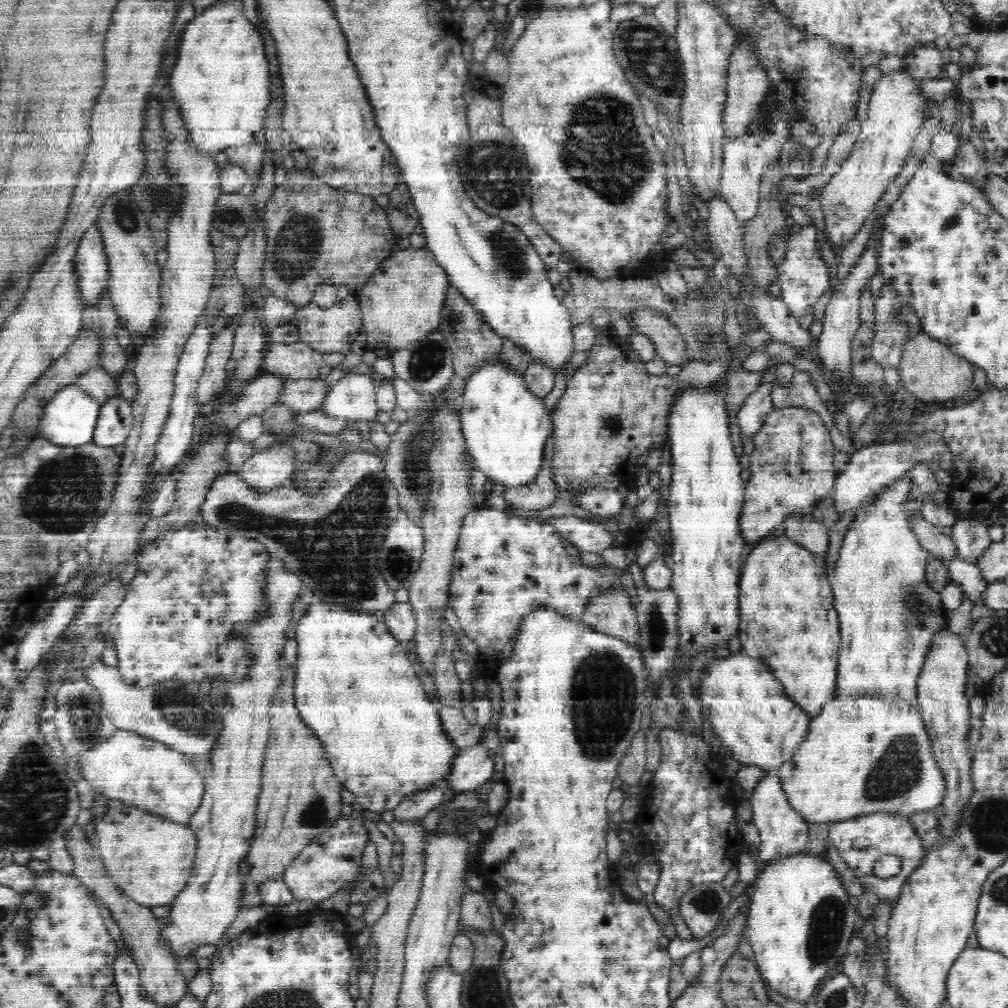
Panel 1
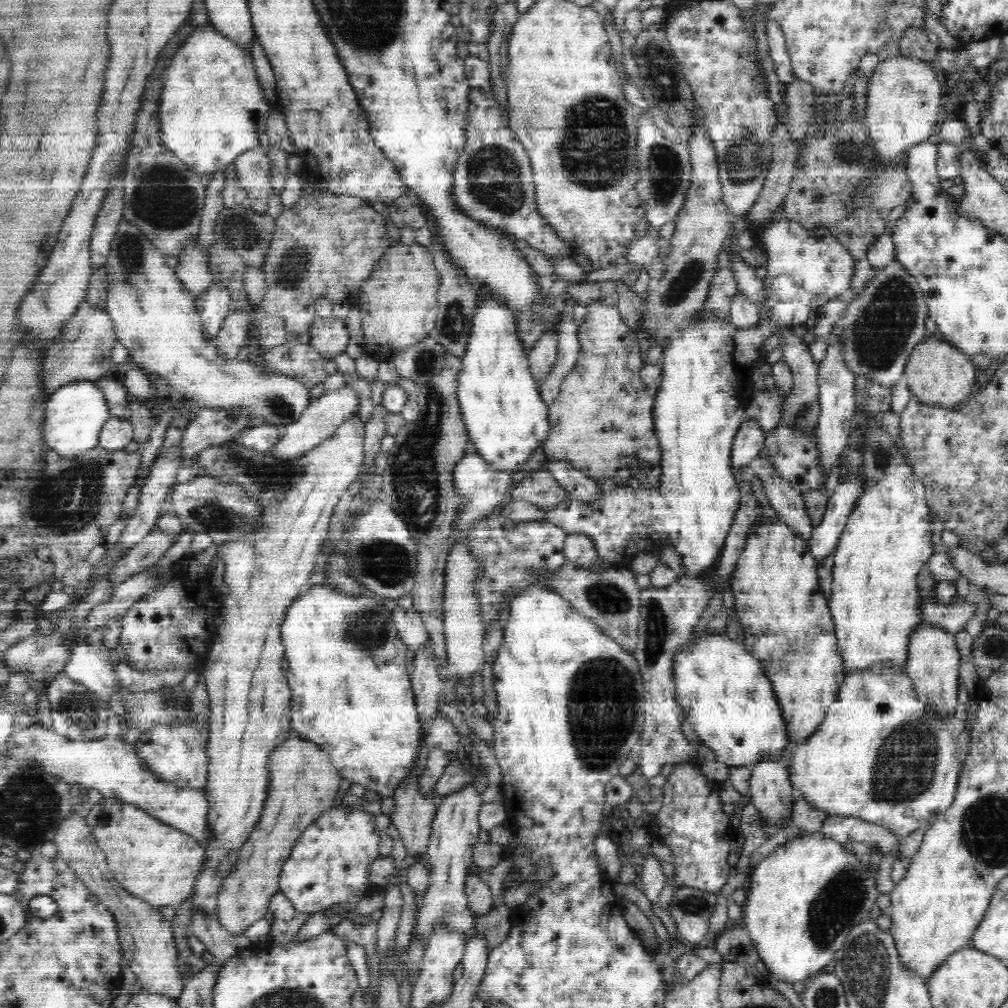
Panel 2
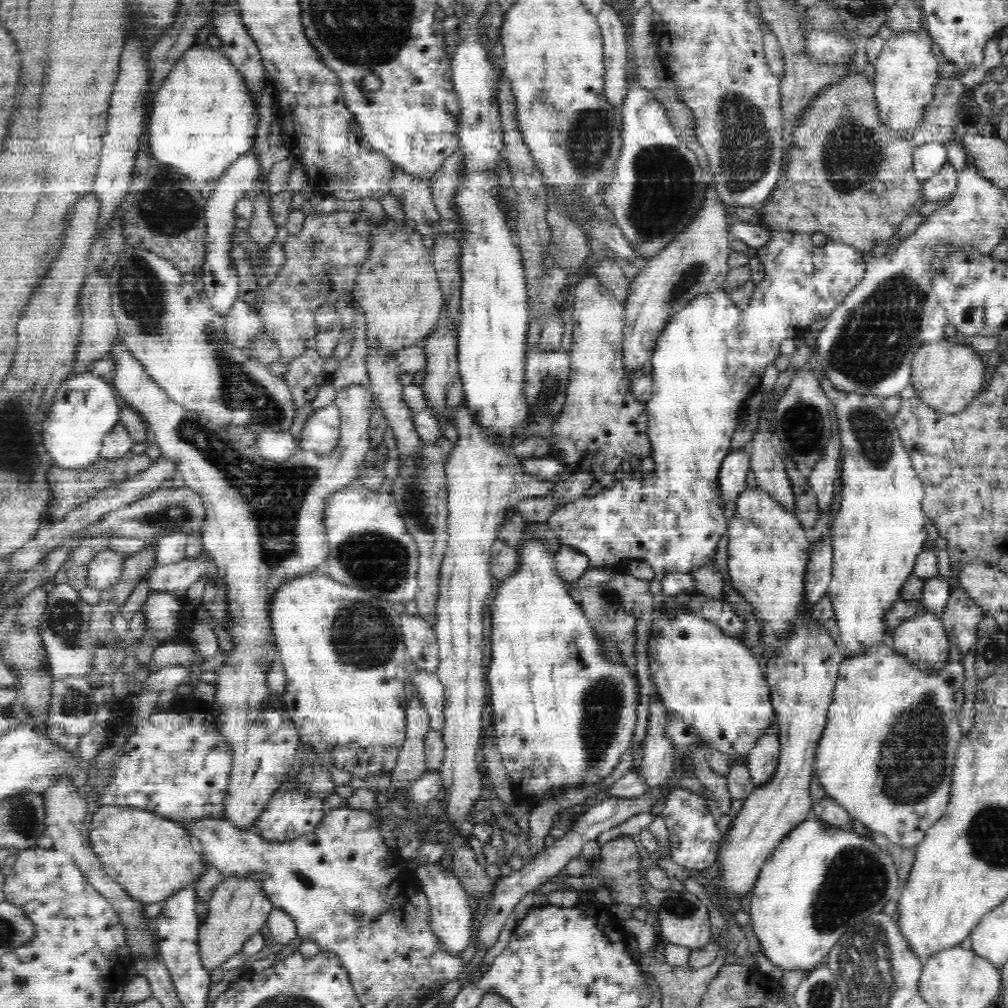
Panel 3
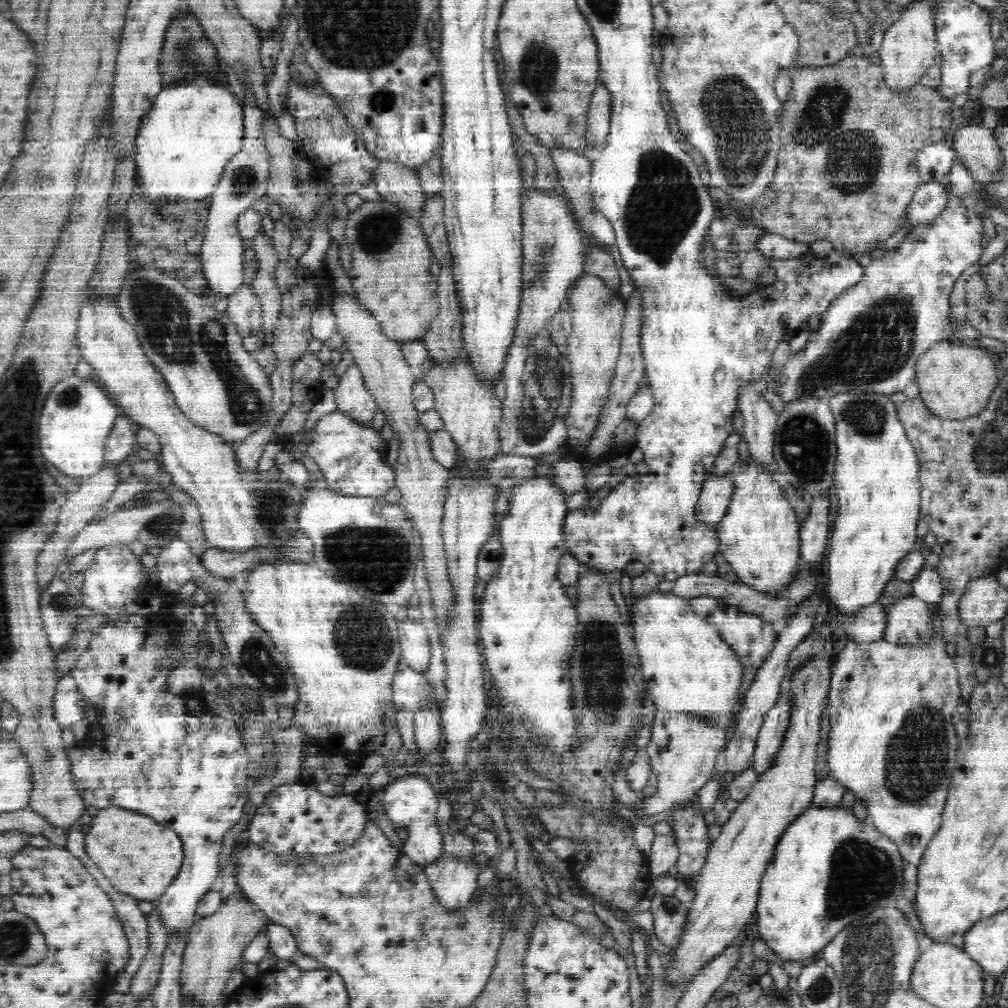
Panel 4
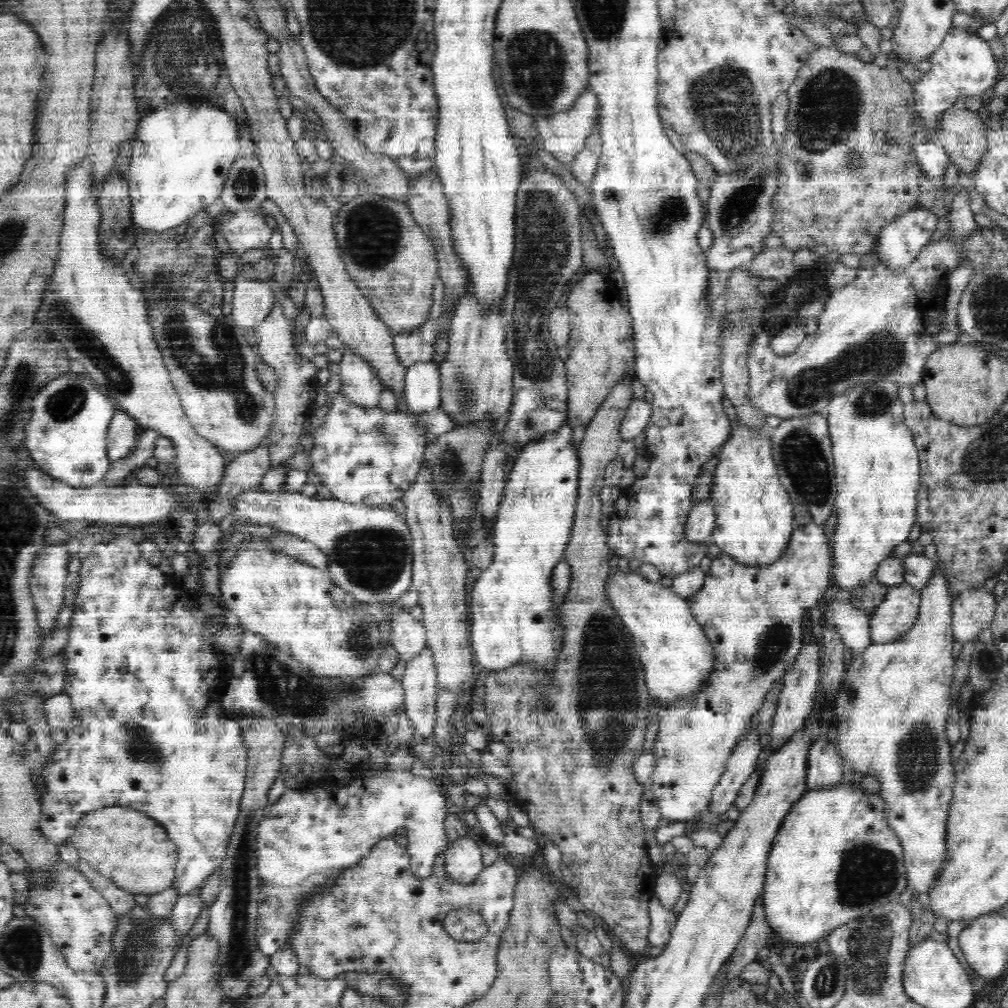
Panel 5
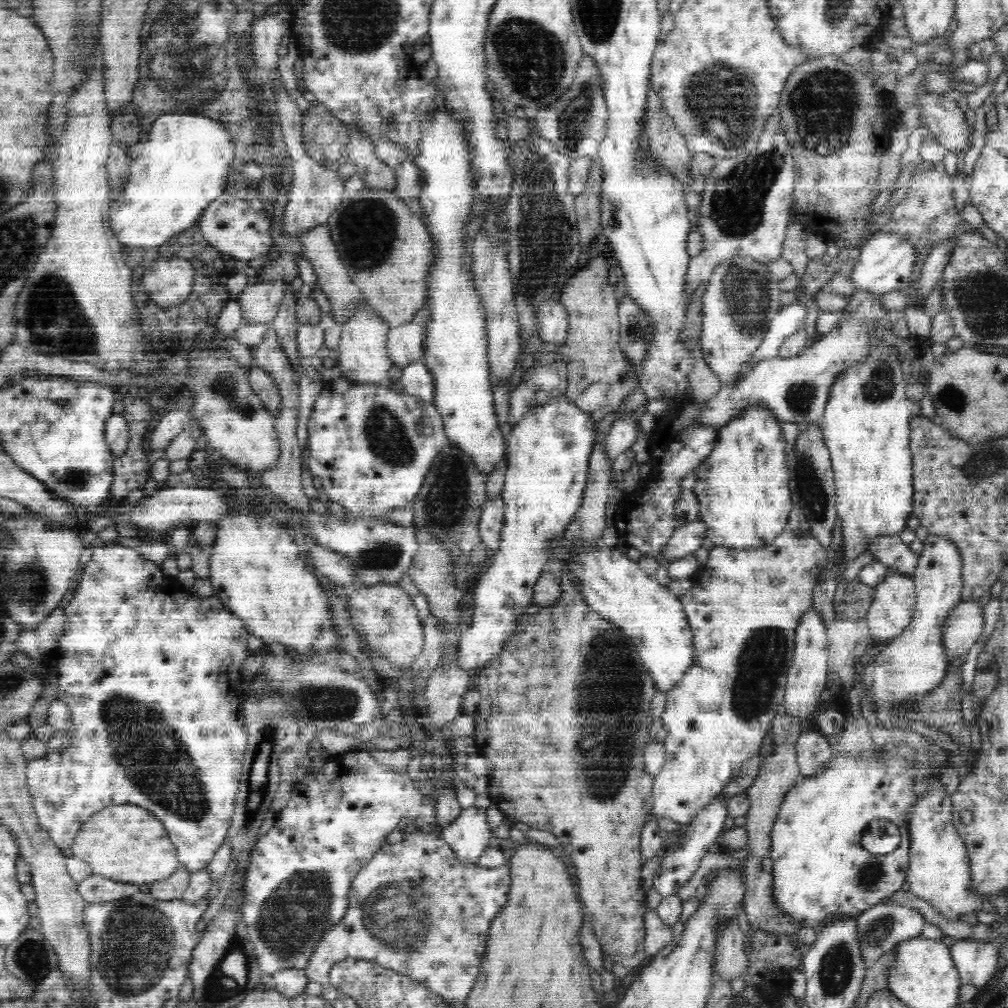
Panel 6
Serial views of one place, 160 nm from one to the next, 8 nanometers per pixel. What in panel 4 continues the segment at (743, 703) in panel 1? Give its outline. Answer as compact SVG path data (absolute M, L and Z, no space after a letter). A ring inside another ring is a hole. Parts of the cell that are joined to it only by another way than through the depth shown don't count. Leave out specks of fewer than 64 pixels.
M659 589L634 597L636 602L630 612L632 618L633 642L640 658L641 672L656 709L672 714L692 714L698 718L708 716L722 726L730 726L736 714L743 663L736 658L734 649L720 636L715 626L700 619L694 612L689 600L664 594Z

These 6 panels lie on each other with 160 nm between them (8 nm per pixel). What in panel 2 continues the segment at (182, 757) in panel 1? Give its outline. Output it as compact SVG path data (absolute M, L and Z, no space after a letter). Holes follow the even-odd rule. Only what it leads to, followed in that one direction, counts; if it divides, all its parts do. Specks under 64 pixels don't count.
M38 724L35 727L22 730L7 740L7 748L13 756L35 758L47 772L57 774L57 778L70 784L78 783L85 789L94 788L103 798L118 799L134 805L159 821L191 834L202 845L208 840L206 814L209 802L204 789L170 782L159 772L149 768L139 753L137 741L135 744L128 744L125 736L111 734L106 734L101 739L68 741Z

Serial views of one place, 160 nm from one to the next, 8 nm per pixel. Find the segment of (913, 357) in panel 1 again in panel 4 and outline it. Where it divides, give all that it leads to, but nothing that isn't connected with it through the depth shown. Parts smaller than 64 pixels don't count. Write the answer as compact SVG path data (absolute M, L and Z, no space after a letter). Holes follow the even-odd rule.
M950 340L936 342L916 362L915 381L919 396L933 415L943 419L962 419L980 414L988 406L988 400L999 382L994 361L995 355L980 347Z

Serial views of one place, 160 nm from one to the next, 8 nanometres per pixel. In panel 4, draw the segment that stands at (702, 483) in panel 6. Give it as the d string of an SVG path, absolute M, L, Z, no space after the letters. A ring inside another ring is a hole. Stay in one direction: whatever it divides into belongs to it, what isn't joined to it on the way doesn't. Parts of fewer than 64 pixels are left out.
M754 459L750 461L738 460L730 470L734 483L734 494L728 505L726 514L717 523L715 530L719 538L719 552L730 563L734 573L741 583L758 590L762 594L774 594L786 588L792 574L798 574L800 556L800 522L792 508L788 497L784 494L783 487L774 481L772 474L766 468L761 468L760 463Z

